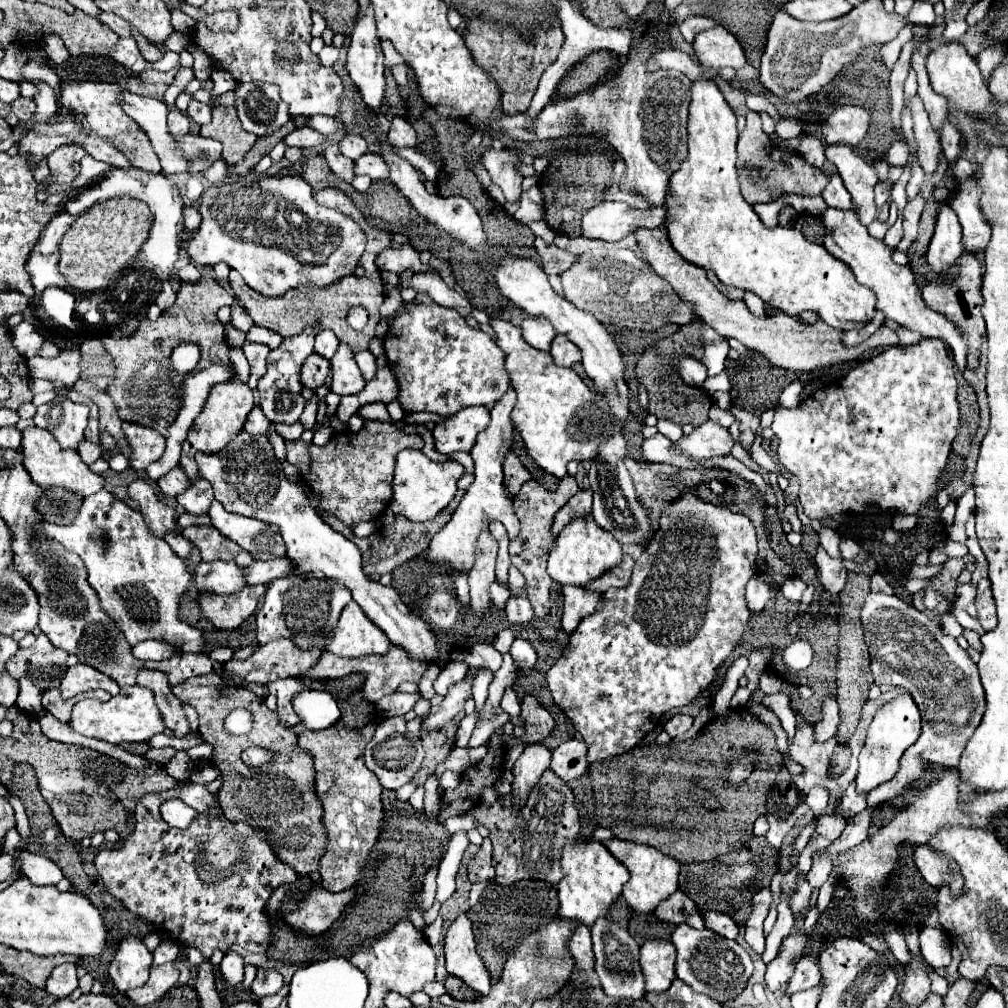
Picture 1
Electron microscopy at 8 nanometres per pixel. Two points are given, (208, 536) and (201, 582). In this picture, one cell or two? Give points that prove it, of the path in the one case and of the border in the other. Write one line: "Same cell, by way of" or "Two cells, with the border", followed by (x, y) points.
Two cells, with the border (202, 561), (234, 561), (237, 562), (237, 565), (240, 565), (241, 567), (247, 567)

